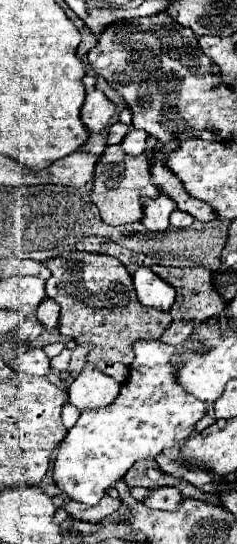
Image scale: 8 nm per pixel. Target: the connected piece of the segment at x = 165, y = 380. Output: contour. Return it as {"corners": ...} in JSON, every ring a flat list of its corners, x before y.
{"corners":[[141,340,135,342,133,354,129,378,123,382,115,402,99,410,81,410,77,424,59,446,53,478,77,502,89,506,99,502,105,490,123,478,139,458,155,458,161,450,183,442,195,430,195,422,207,412,203,402,175,384,171,372,173,346,161,340]]}

